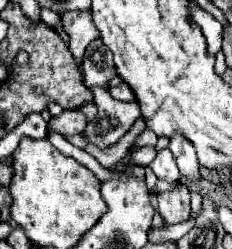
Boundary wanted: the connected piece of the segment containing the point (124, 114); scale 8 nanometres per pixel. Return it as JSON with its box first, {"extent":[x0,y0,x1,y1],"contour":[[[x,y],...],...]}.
{"extent":[84,87,140,149],"contour":[[[94,87],[94,103],[98,105],[98,115],[84,129],[84,139],[100,149],[110,149],[116,145],[140,117],[140,107],[136,103],[116,101],[108,91]]]}

